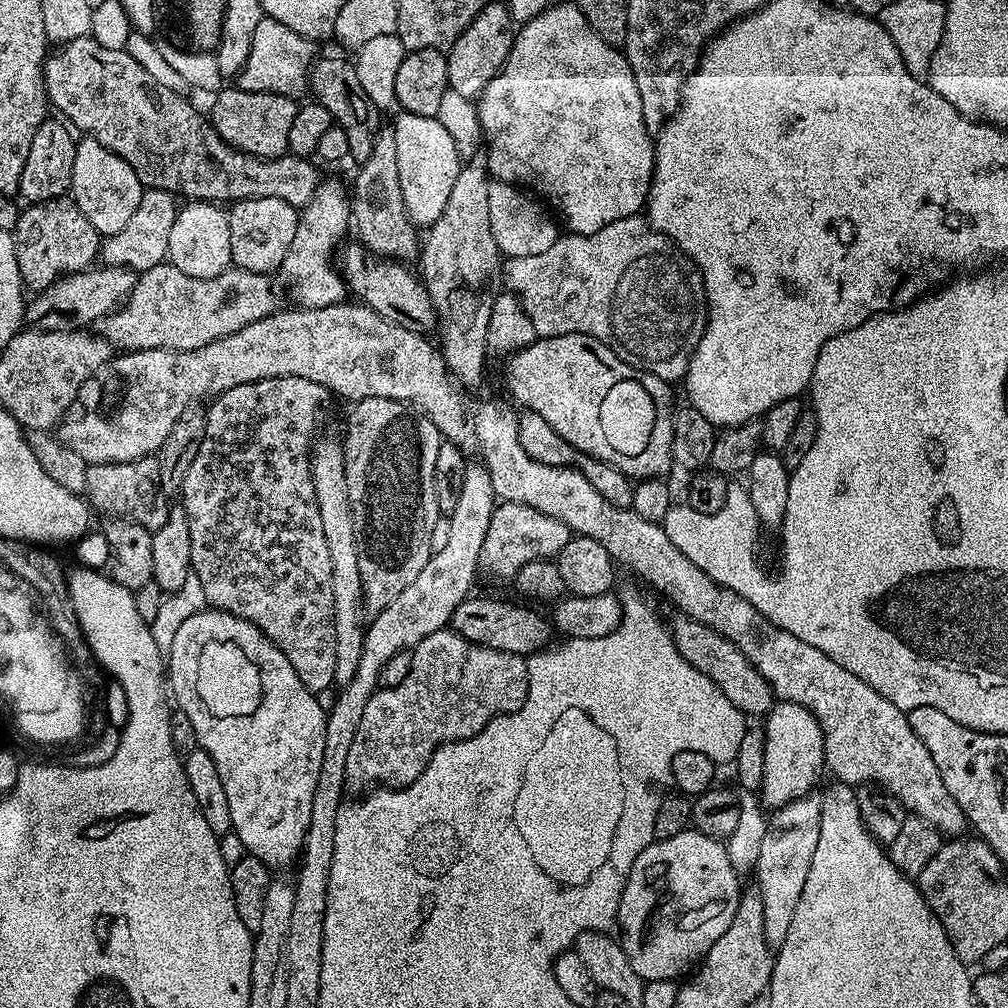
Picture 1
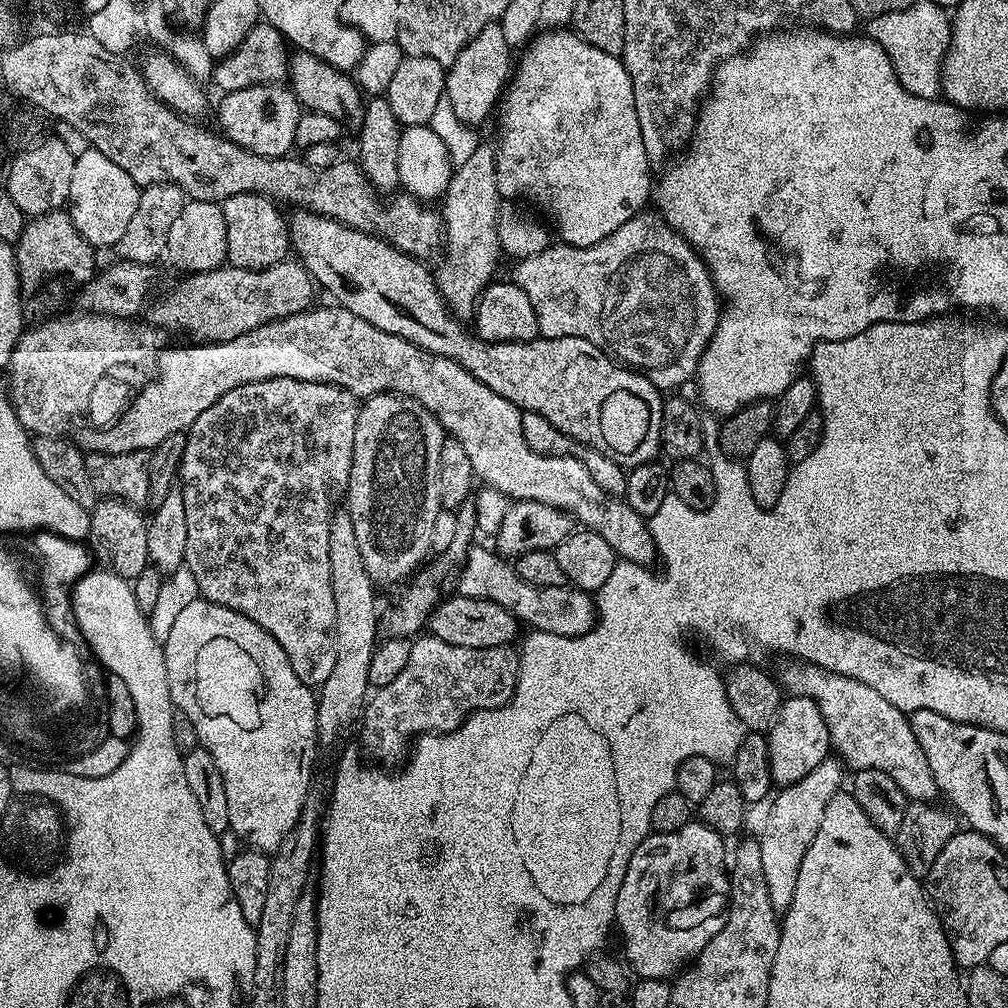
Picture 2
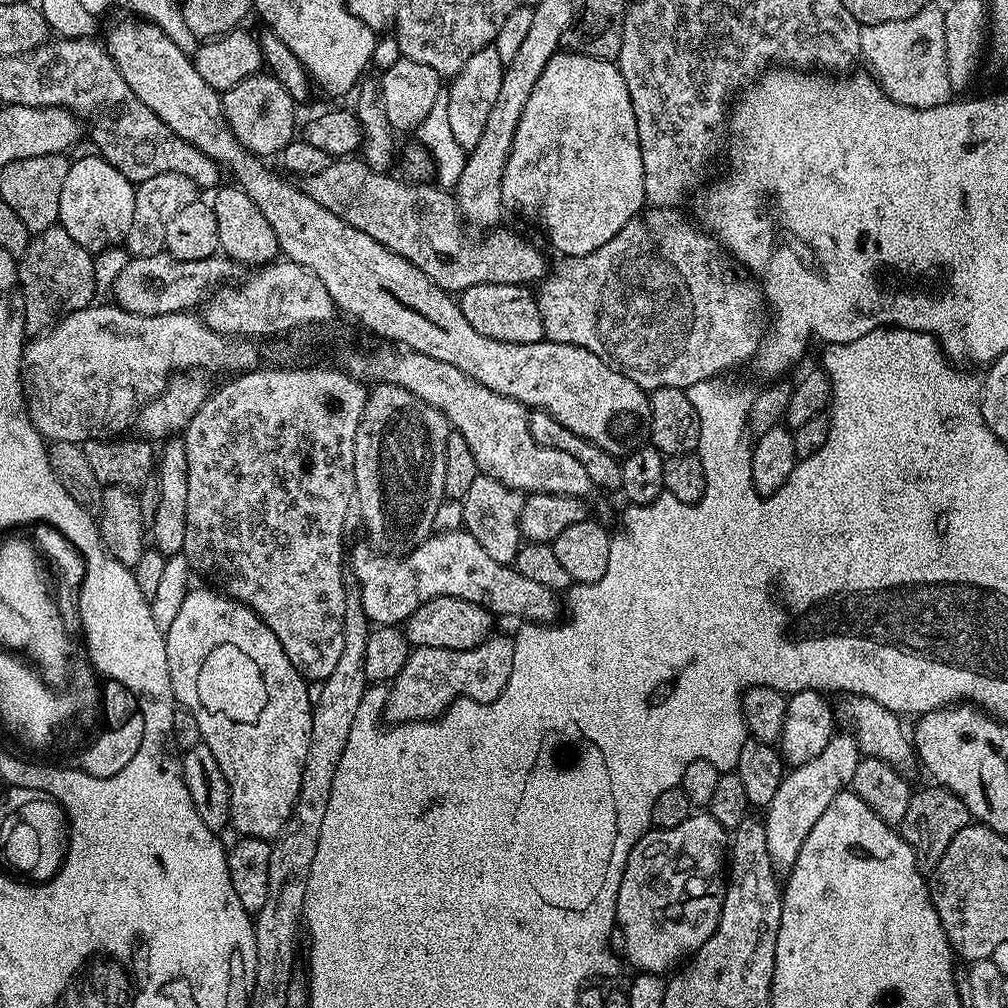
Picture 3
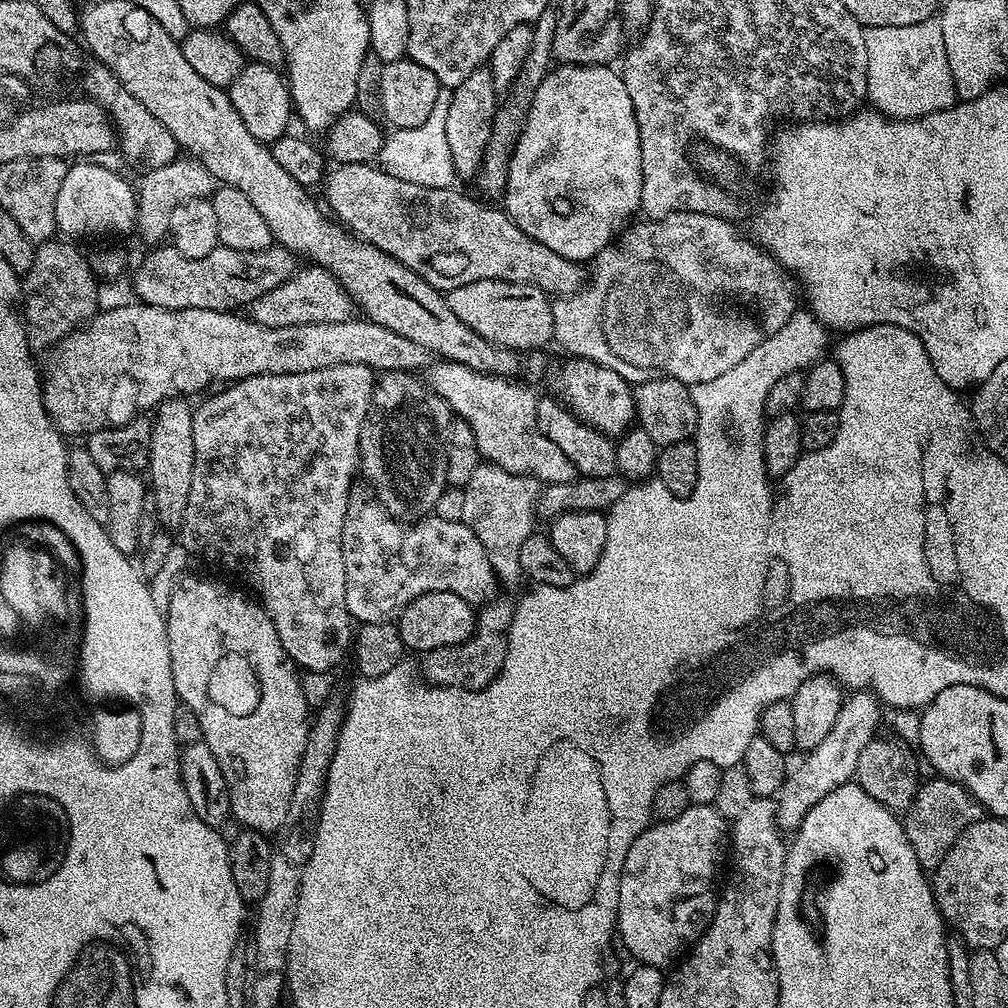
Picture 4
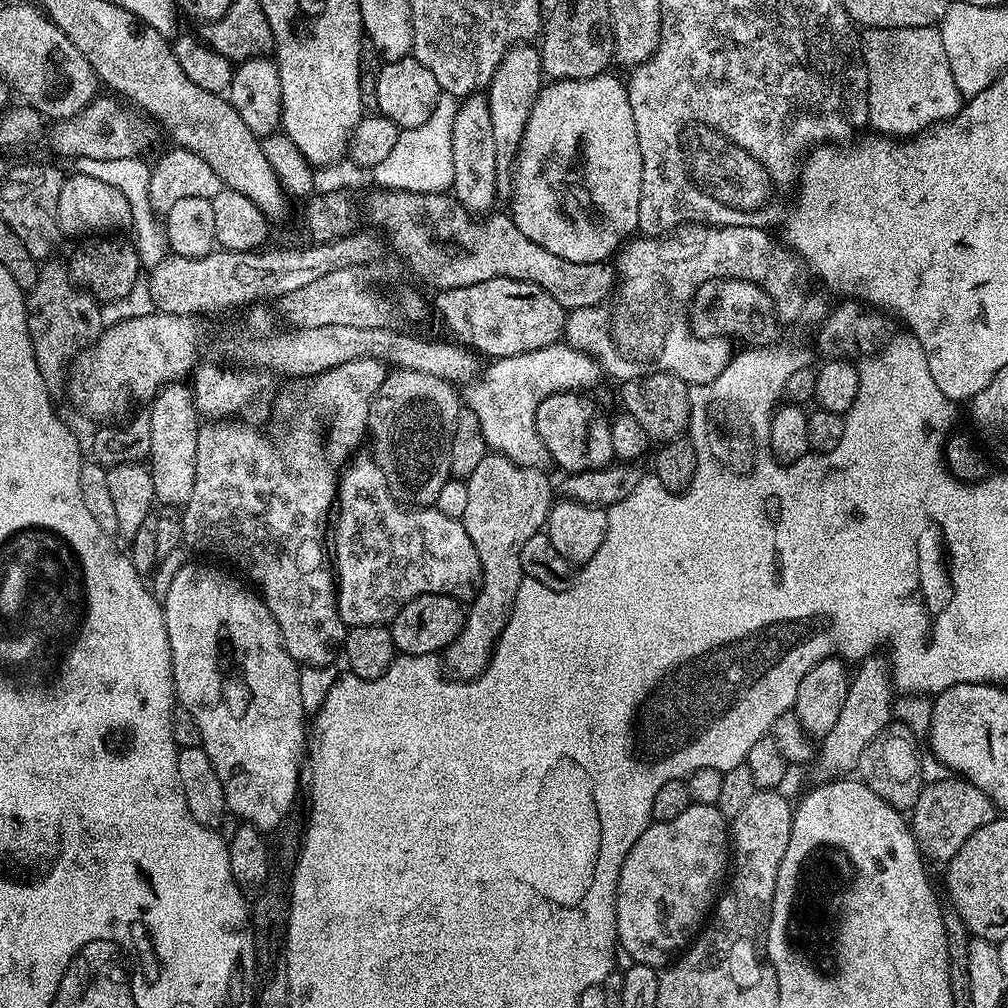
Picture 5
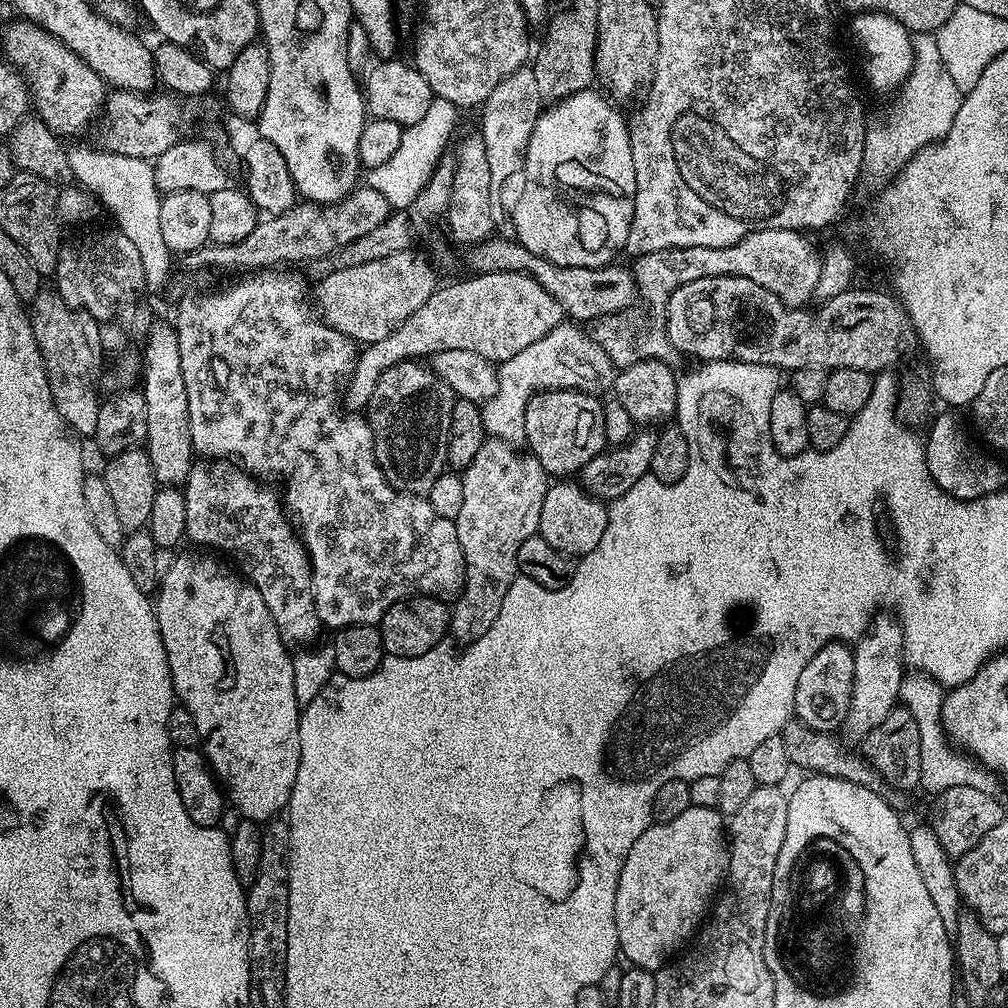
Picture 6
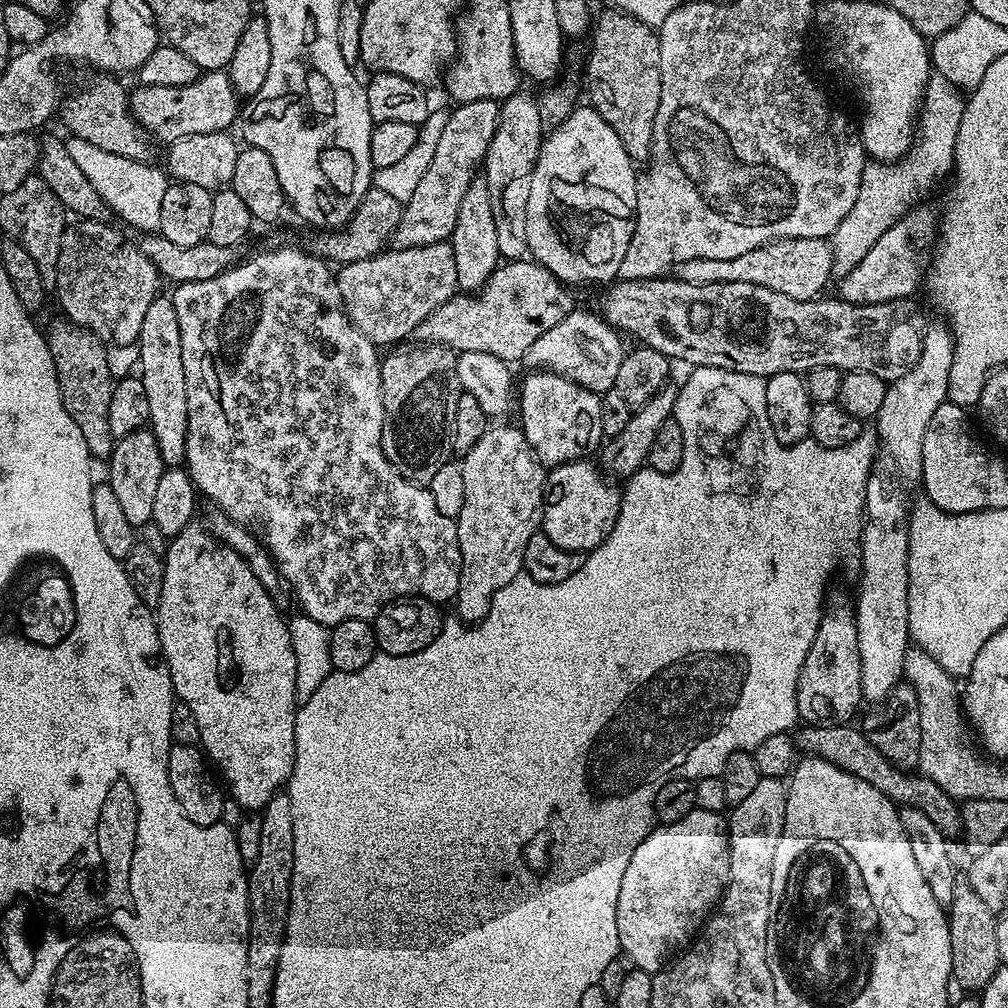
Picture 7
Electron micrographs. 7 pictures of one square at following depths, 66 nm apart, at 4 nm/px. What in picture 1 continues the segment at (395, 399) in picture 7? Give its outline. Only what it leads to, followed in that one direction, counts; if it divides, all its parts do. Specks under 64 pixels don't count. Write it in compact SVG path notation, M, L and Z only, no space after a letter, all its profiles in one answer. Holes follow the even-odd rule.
M366 398L355 401L351 408L348 433L342 436L344 465L348 481L368 480L368 492L361 496L359 493L358 496L358 543L364 607L369 613L375 614L390 606L390 602L394 602L394 598L398 598L398 594L402 594L402 590L406 590L406 586L418 578L422 566L426 566L434 554L430 538L434 538L434 526L442 519L434 462L438 462L438 446L442 443L442 437L434 422L430 422L423 412L417 412L411 404L390 398Z

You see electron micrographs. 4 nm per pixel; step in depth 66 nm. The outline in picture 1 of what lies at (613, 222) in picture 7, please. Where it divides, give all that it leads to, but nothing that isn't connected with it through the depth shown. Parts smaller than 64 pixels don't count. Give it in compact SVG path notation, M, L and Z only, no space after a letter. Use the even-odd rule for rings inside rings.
M553 3L551 8L530 18L525 24L519 25L518 31L512 38L512 49L502 66L502 70L480 92L475 101L476 113L484 131L486 145L486 167L493 181L501 184L515 184L539 194L551 207L564 215L568 223L567 231L577 236L593 236L602 226L610 226L610 222L618 222L627 216L635 216L648 203L648 191L652 185L652 171L656 161L656 146L653 133L646 130L646 122L642 118L642 98L638 98L638 85L634 82L634 74L628 65L628 59L623 51L615 44L608 44L586 22L579 3Z

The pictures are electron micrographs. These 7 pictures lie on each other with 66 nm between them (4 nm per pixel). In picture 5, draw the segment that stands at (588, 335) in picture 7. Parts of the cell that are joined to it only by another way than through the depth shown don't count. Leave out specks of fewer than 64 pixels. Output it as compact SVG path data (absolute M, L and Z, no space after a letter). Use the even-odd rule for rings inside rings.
M557 342L542 350L530 350L526 354L496 358L489 364L492 365L489 368L487 365L479 378L465 387L468 389L462 392L463 403L478 418L484 440L493 453L510 458L510 462L518 466L547 469L550 464L548 451L542 443L542 438L538 438L538 426L536 425L538 406L547 396L555 392L588 390L584 388L594 387L599 382L600 376L602 377L602 369L598 361L593 356L587 356L582 350L573 348L567 342Z

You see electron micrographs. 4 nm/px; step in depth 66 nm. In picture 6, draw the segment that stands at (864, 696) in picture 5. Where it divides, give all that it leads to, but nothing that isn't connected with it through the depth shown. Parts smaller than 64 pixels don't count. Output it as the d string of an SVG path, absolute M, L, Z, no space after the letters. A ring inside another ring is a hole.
M876 614L873 615L872 623L868 625L867 632L855 641L854 644L854 686L852 687L852 694L850 696L850 710L846 714L844 719L844 727L842 729L843 735L853 736L856 742L863 741L866 734L870 734L870 730L874 730L874 726L878 726L878 722L882 722L886 719L886 714L890 714L893 708L897 707L899 701L899 687L902 686L902 682L906 675L906 661L904 659L904 625L900 623L899 619L892 614Z

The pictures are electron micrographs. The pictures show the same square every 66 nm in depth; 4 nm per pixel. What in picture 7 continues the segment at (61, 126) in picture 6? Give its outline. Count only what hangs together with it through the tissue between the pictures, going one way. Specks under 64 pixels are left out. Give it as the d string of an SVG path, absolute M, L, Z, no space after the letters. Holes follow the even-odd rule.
M104 74L97 84L88 84L81 92L65 99L62 104L64 124L72 136L90 142L90 146L98 146L102 150L110 150L110 154L118 154L122 158L147 161L149 137L143 128L137 124L128 110L128 92L119 84L119 79Z

